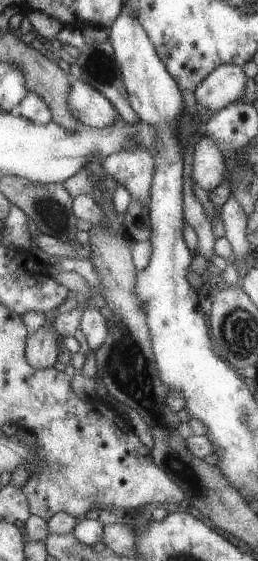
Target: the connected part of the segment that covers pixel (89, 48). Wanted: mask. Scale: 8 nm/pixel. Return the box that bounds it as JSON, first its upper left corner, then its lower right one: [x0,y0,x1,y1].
[56,25,137,124]

